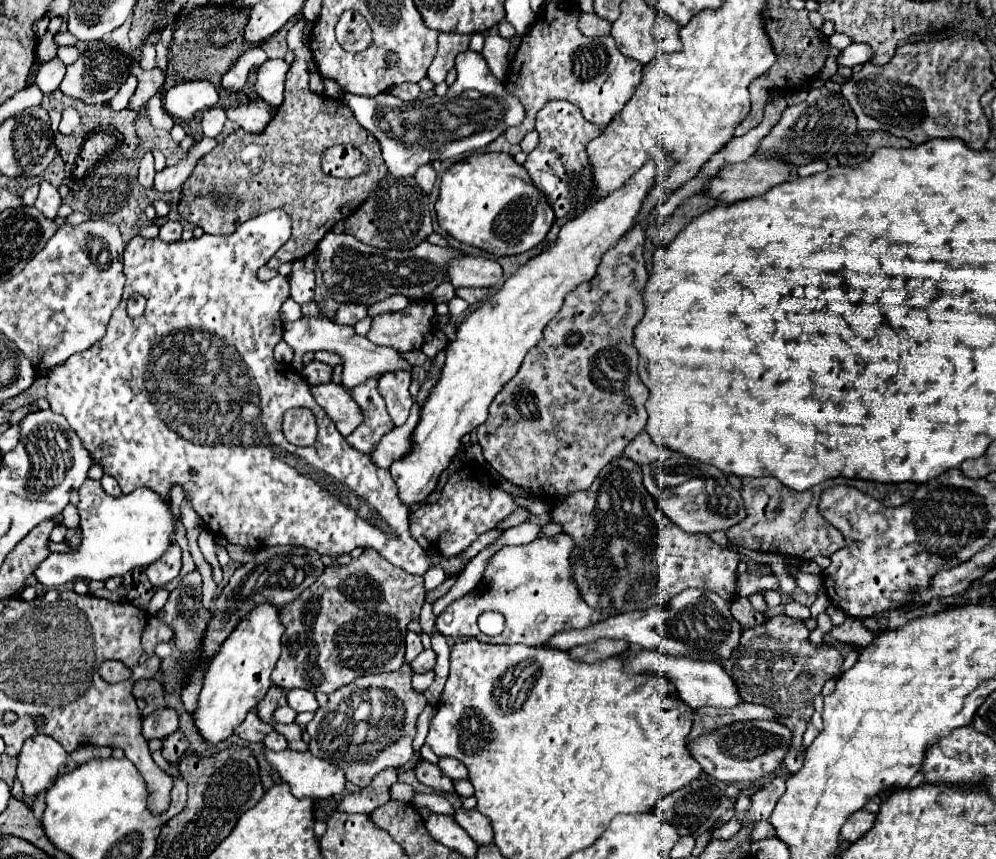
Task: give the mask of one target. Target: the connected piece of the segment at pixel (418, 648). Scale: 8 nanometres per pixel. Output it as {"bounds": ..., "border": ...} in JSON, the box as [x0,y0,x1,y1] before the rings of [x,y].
{"bounds":[405,631,423,663],"border":[[[413,631],[407,633],[407,653],[405,653],[405,663],[411,663],[419,653],[423,651],[423,645],[421,645],[421,637]]]}

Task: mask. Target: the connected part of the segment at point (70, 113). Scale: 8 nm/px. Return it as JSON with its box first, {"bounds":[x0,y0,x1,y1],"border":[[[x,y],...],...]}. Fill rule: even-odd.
{"bounds":[57,109,81,135],"border":[[[65,109],[65,111],[63,111],[63,119],[61,119],[57,131],[63,133],[63,135],[69,135],[69,133],[79,125],[79,121],[81,121],[81,119],[79,119],[79,113],[77,113],[75,109]]]}

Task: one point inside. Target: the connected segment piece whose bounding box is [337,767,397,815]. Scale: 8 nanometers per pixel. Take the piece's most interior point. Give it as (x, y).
(367, 800)

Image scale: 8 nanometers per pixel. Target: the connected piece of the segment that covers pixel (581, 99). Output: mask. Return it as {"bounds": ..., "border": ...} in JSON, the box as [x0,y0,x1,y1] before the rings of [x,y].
{"bounds":[505,1,641,145],"border":[[[547,1],[547,7],[537,15],[537,23],[523,37],[523,43],[511,63],[507,91],[517,95],[527,109],[527,117],[519,127],[509,127],[505,137],[519,145],[521,139],[535,129],[535,117],[551,99],[567,99],[581,109],[581,115],[597,127],[607,127],[611,119],[633,97],[639,79],[641,63],[621,55],[613,37],[585,37],[577,29],[581,11],[571,9],[569,1]]]}

